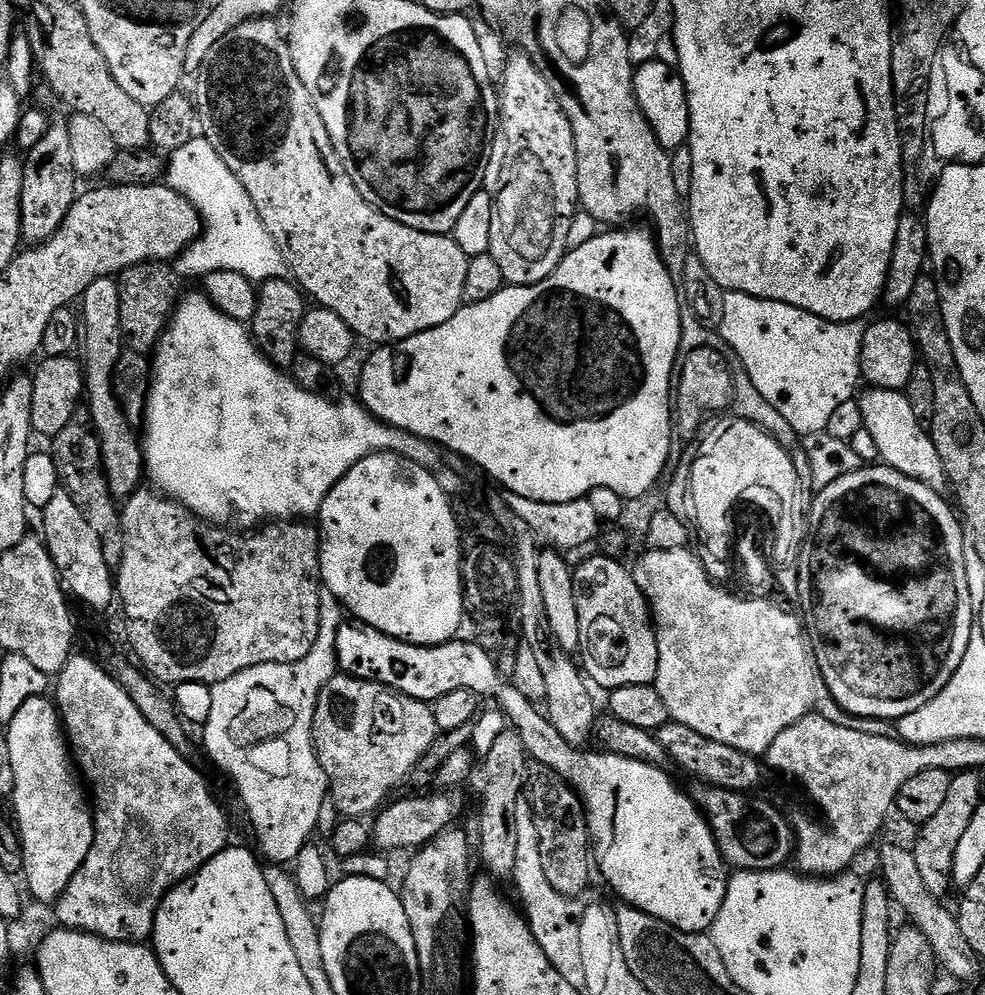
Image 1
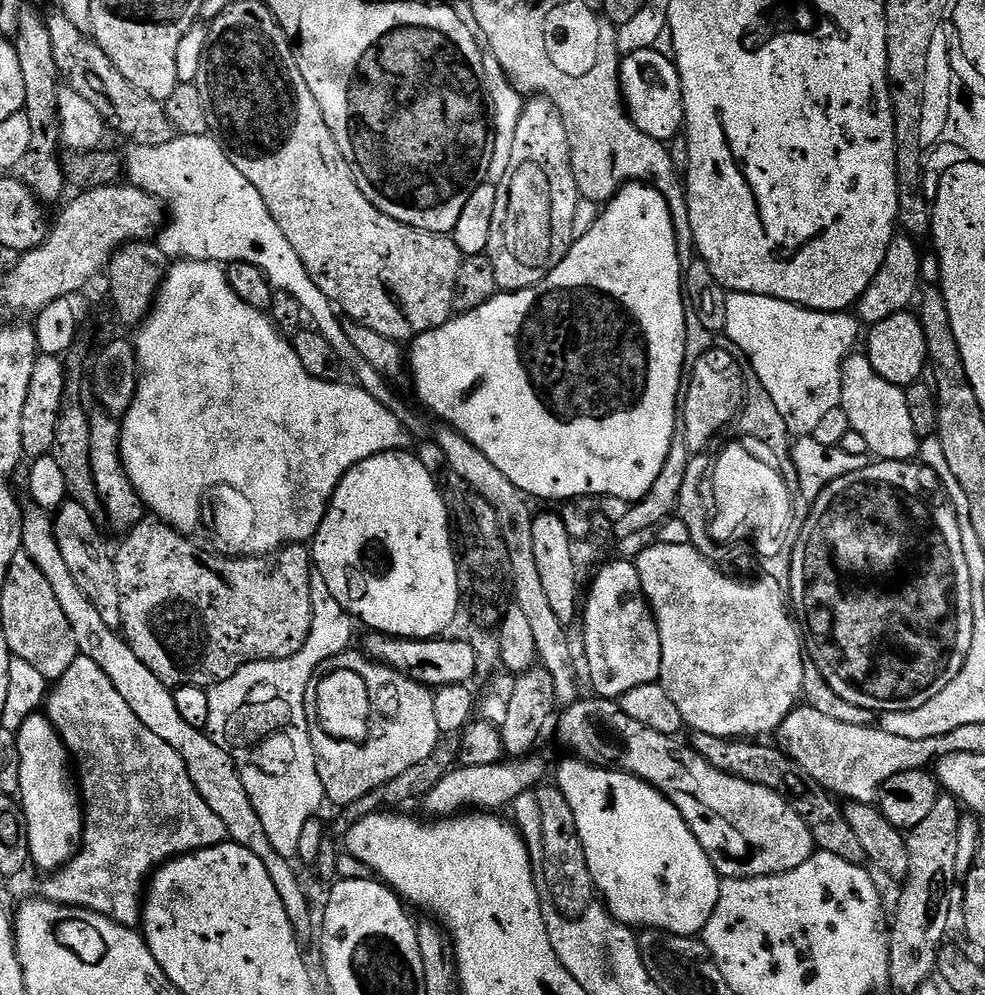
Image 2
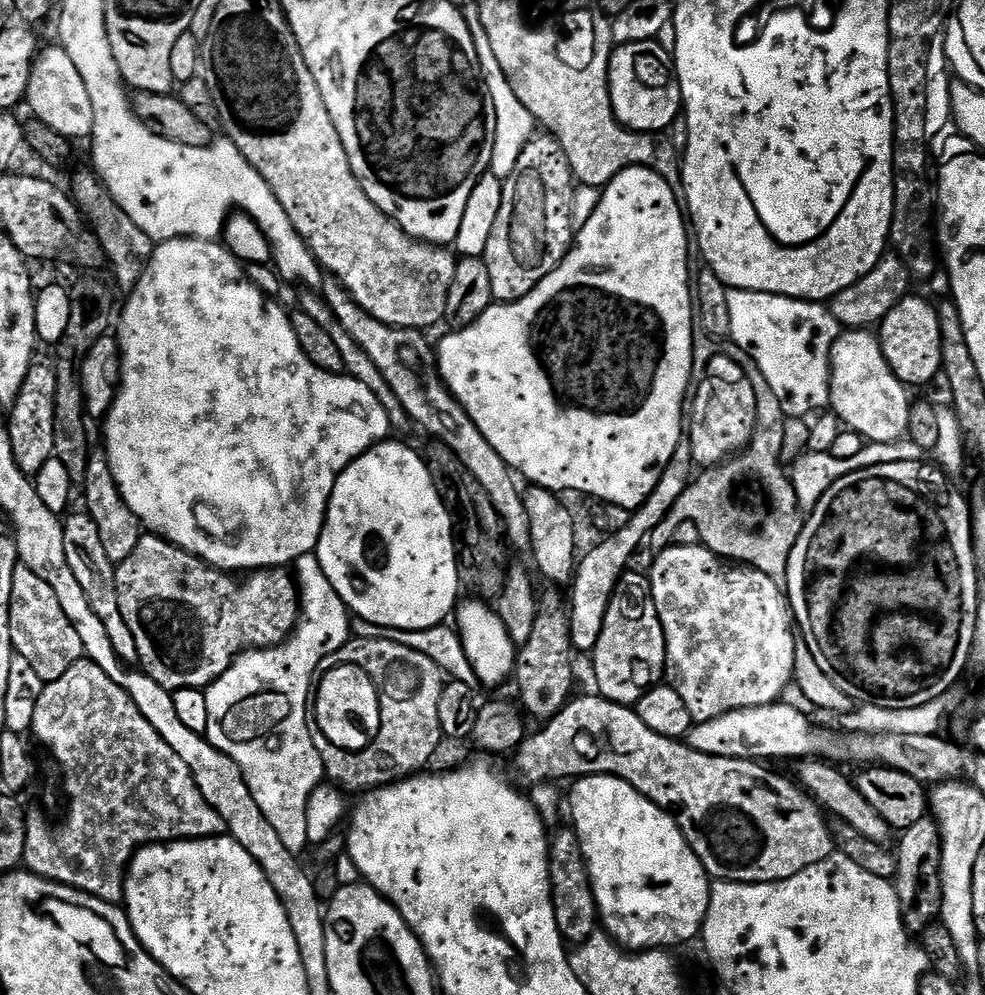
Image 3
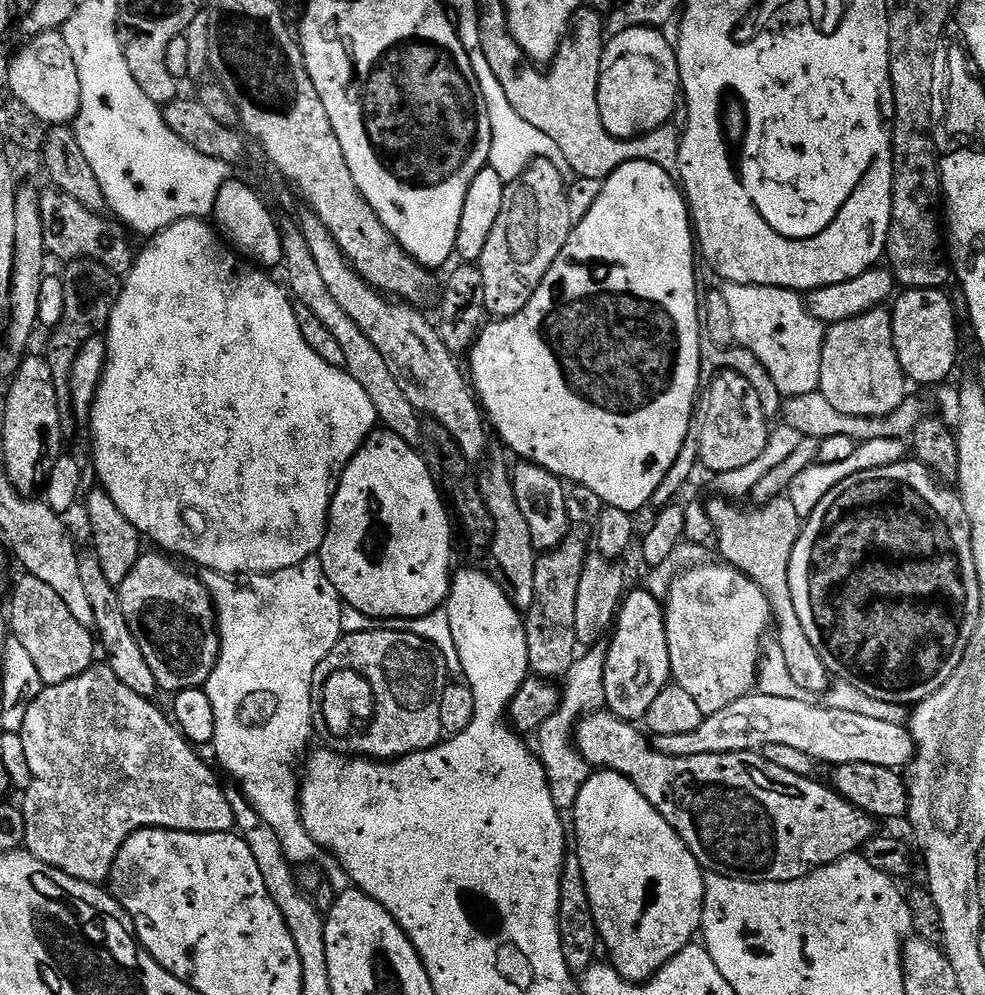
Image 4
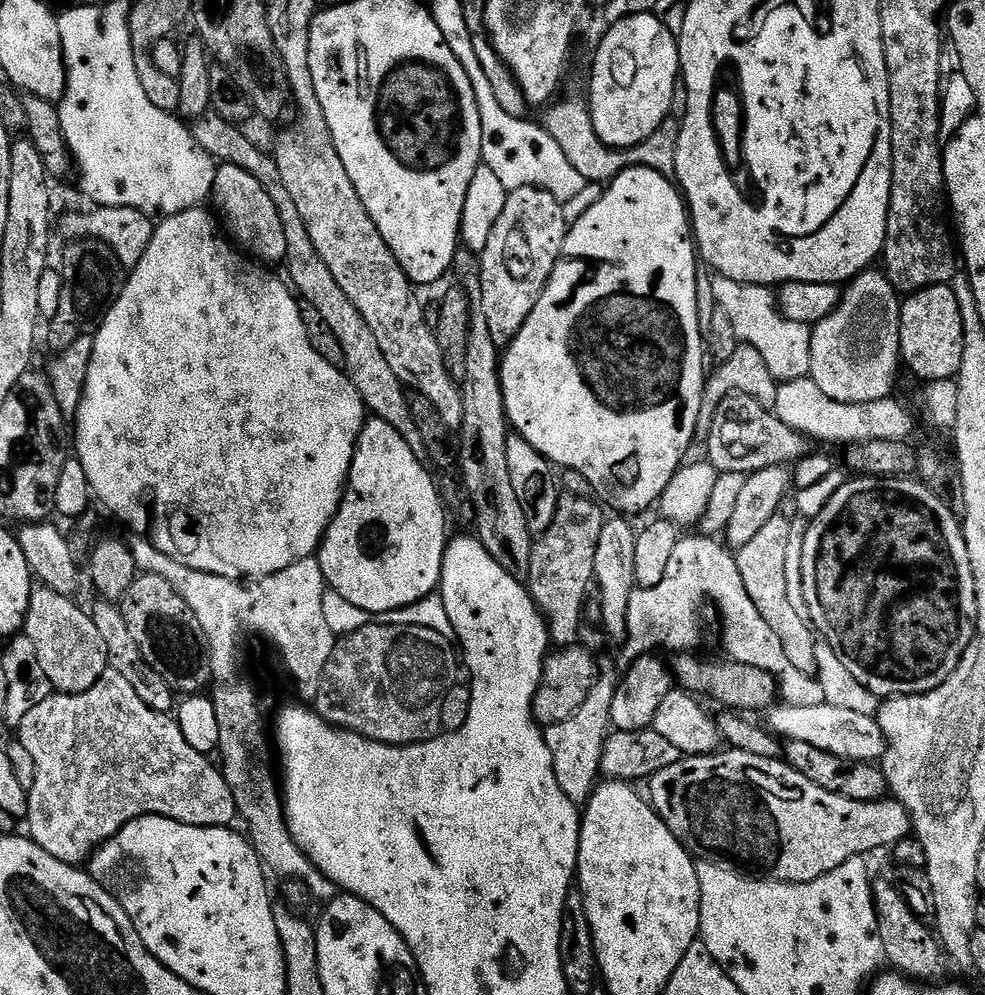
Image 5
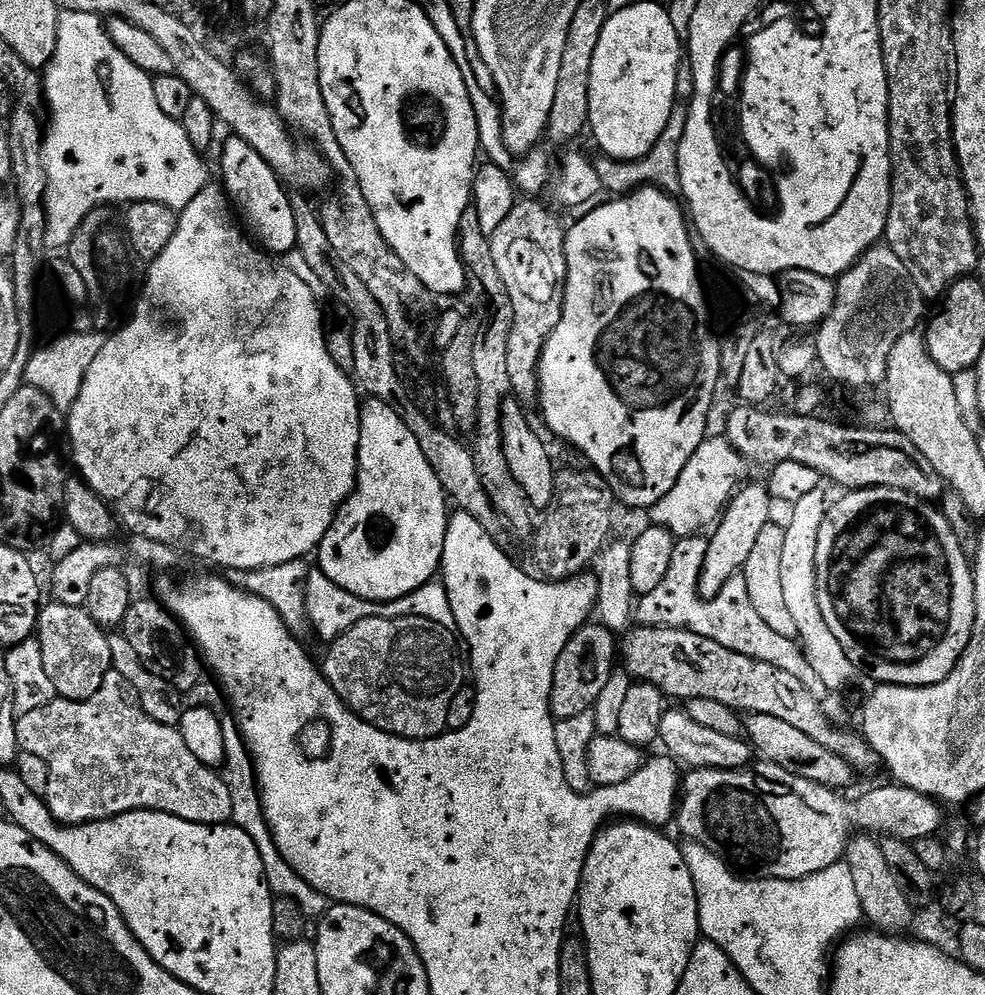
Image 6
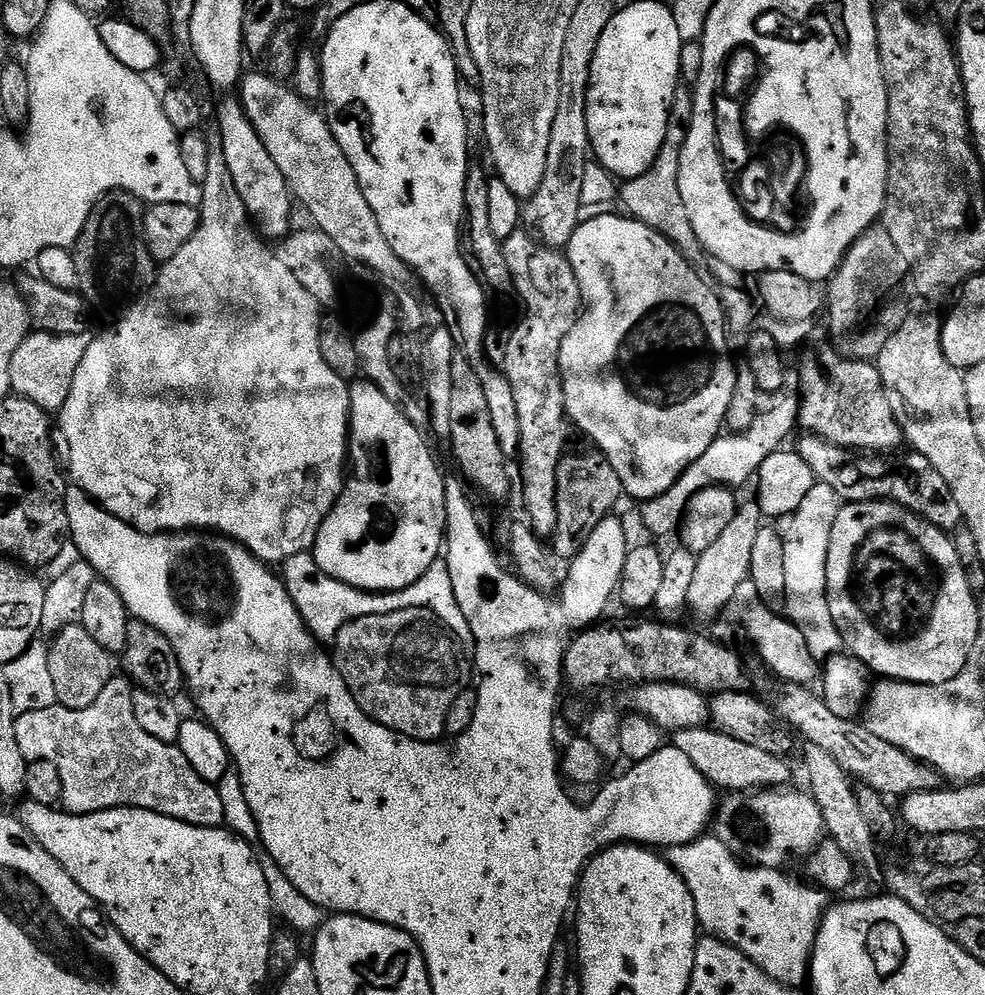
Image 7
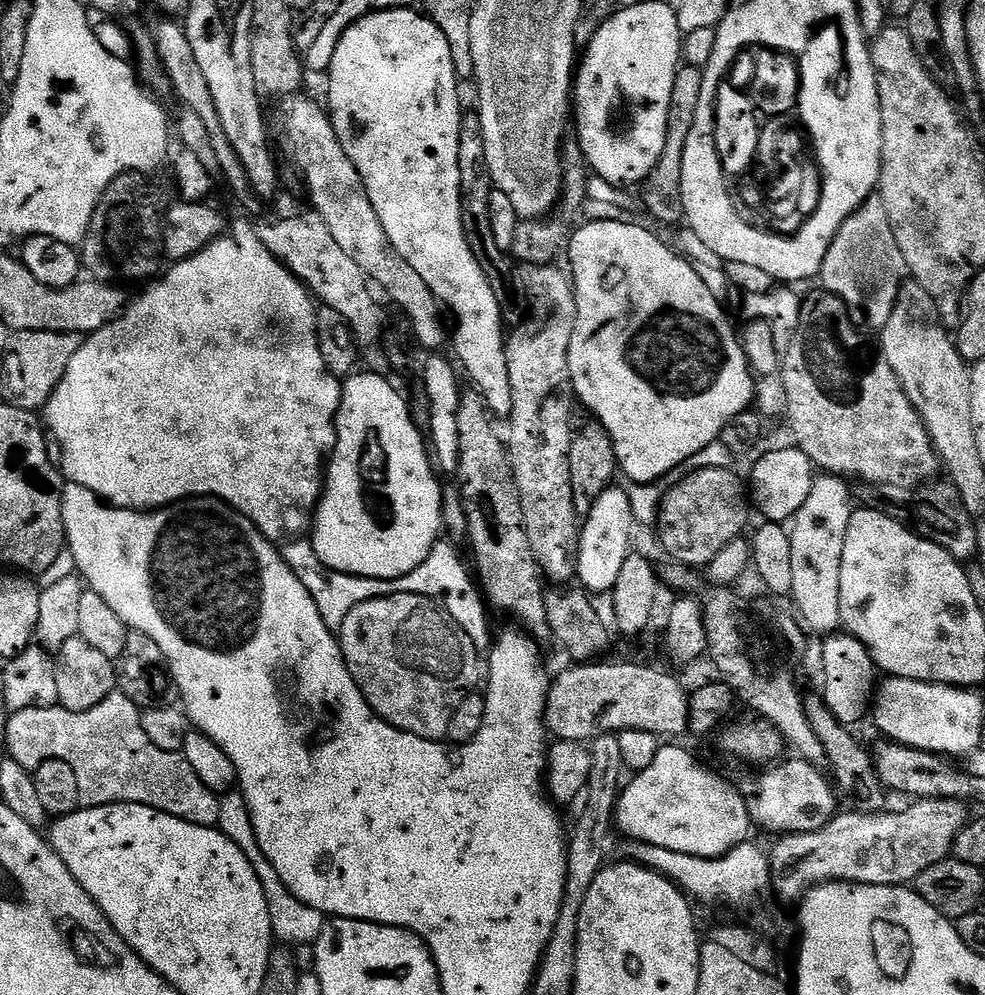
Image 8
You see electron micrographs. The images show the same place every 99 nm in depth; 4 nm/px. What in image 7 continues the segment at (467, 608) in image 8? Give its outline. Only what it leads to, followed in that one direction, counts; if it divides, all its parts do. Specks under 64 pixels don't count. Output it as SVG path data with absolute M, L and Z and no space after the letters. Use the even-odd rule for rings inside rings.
M311 551L294 554L294 558L286 558L282 565L282 579L305 626L321 645L335 644L336 635L340 633L342 626L358 618L407 608L430 610L452 631L461 644L472 644L470 622L466 622L466 614L462 614L462 606L458 606L458 598L454 598L454 584L450 582L450 570L443 559L434 561L430 570L426 570L426 574L418 578L418 582L397 592L367 592L346 582L338 582L338 578L330 578L330 574L326 574L322 566L318 566Z

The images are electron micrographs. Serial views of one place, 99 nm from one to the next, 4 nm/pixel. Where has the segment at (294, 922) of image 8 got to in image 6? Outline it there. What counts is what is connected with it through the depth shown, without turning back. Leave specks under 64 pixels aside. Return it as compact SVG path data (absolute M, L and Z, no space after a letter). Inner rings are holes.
M235 719L224 720L224 741L226 742L226 754L222 765L222 775L226 782L226 790L230 790L230 806L232 807L231 823L241 828L252 839L254 846L258 846L258 858L262 858L264 867L264 881L268 883L268 889L273 897L281 900L289 900L298 904L298 910L309 918L319 918L328 911L330 901L322 895L310 882L303 880L294 869L282 858L278 846L272 837L272 831L268 829L268 823L264 817L264 811L260 805L260 789L256 783L256 765L252 762L252 756L248 753L248 746L244 742L244 735L240 733L240 725Z

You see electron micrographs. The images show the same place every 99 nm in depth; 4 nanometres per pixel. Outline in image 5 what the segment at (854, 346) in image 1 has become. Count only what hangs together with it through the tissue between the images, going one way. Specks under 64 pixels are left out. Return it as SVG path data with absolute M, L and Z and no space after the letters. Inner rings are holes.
M719 274L713 275L711 278L713 279L712 296L717 300L715 303L730 318L731 325L734 326L734 333L737 334L739 343L754 346L754 350L758 350L758 354L762 354L762 359L766 361L766 366L770 370L770 374L774 374L774 378L778 382L807 377L810 373L810 358L812 357L810 354L812 328L802 322L794 322L780 313L777 293L771 287L763 284L734 282L730 278Z

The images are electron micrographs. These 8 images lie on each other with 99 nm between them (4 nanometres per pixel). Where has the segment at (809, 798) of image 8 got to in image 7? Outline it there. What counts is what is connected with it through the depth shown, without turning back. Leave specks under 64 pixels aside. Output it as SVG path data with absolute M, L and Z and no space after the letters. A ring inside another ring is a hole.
M705 726L694 730L678 730L674 733L674 746L698 766L707 780L717 789L725 793L751 792L761 788L779 788L787 785L788 760L766 754L766 750L758 750L758 746L750 746L746 742L738 742L738 738L730 738L726 734Z

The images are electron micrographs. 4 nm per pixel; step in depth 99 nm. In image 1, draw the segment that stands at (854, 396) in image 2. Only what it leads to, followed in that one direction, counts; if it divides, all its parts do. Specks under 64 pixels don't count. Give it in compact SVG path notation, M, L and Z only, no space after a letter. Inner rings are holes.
M869 387L864 391L861 391L858 396L864 429L874 438L880 460L895 472L906 474L930 486L935 492L943 493L949 487L949 483L948 475L945 474L942 466L942 458L938 458L938 450L934 446L931 435L920 436L922 422L914 418L914 409L910 406L908 397L903 391L895 392L885 388Z

